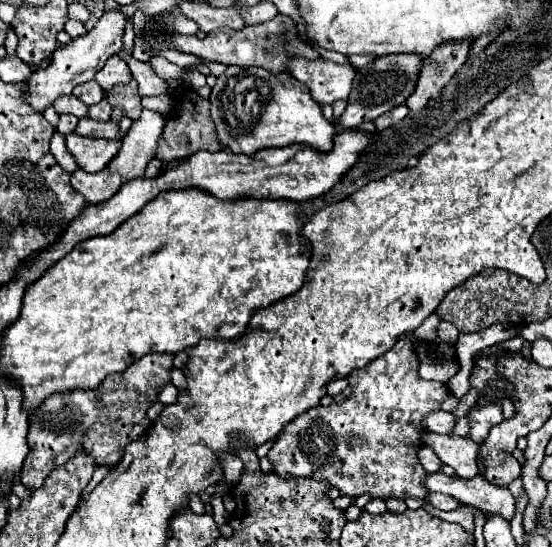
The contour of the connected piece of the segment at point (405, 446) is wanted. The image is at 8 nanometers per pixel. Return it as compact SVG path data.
M409 336L397 338L393 348L376 358L361 370L353 370L349 374L349 386L353 388L351 396L341 404L315 406L307 412L299 414L285 430L281 430L267 458L273 462L273 470L277 474L293 476L293 478L313 478L327 480L333 488L341 490L347 496L369 494L375 498L425 498L427 490L421 486L421 478L425 476L423 466L419 464L417 452L423 446L421 436L425 434L423 420L427 414L441 410L449 390L441 382L429 382L419 378L417 374L419 362L413 350L413 340Z

